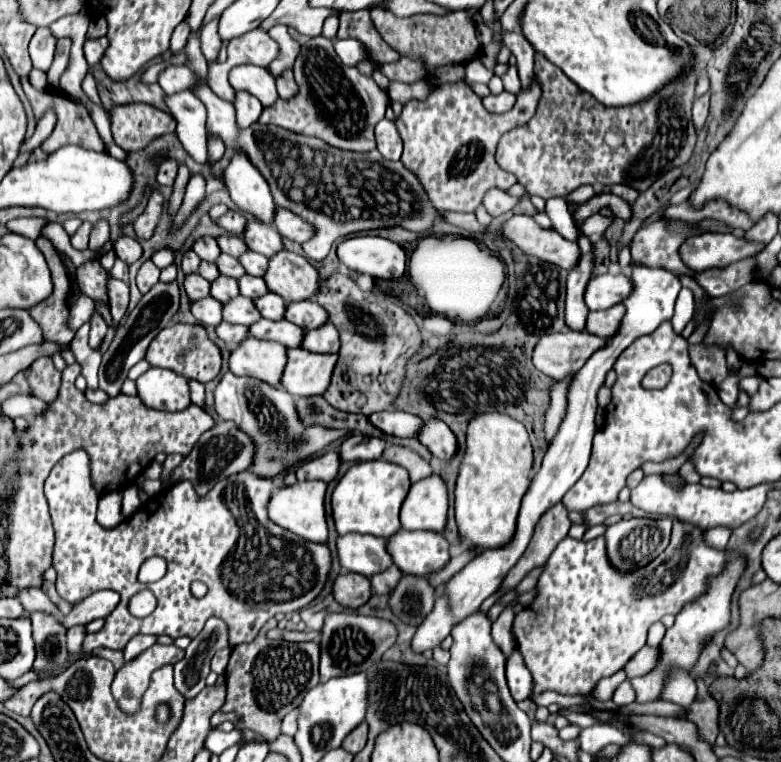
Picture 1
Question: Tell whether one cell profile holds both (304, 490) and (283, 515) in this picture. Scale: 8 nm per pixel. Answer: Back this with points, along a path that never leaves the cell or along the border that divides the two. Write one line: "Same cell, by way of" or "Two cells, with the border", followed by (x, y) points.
Same cell, by way of (297, 504)

